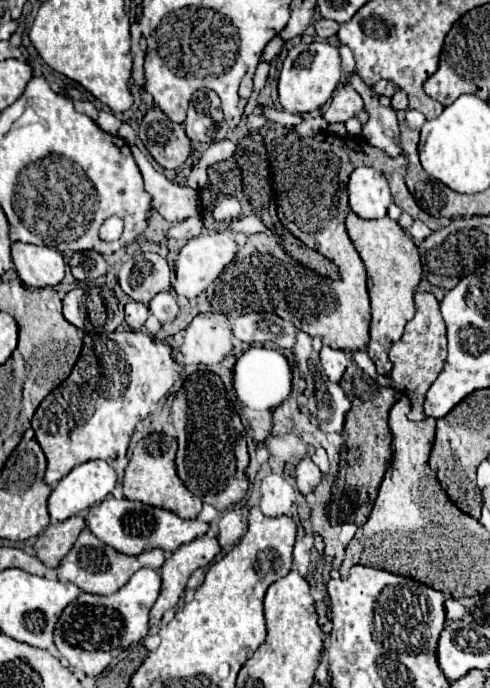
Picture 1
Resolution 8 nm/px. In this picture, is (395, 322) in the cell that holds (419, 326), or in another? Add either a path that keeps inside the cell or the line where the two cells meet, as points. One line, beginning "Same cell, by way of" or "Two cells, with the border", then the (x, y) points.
Two cells, with the border (392, 362), (389, 360), (389, 350), (395, 342), (398, 342), (403, 337), (407, 322), (415, 316), (416, 306), (414, 297), (416, 293)

